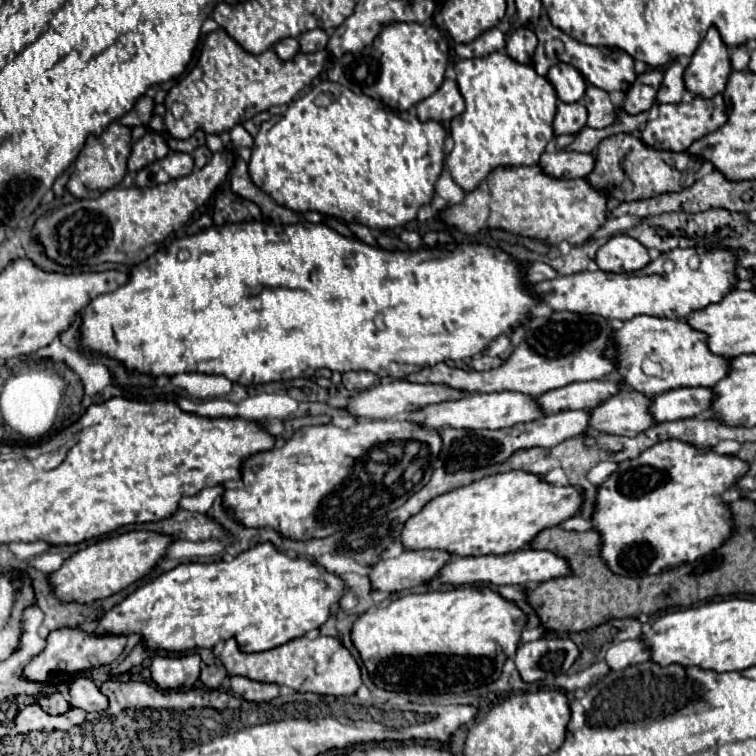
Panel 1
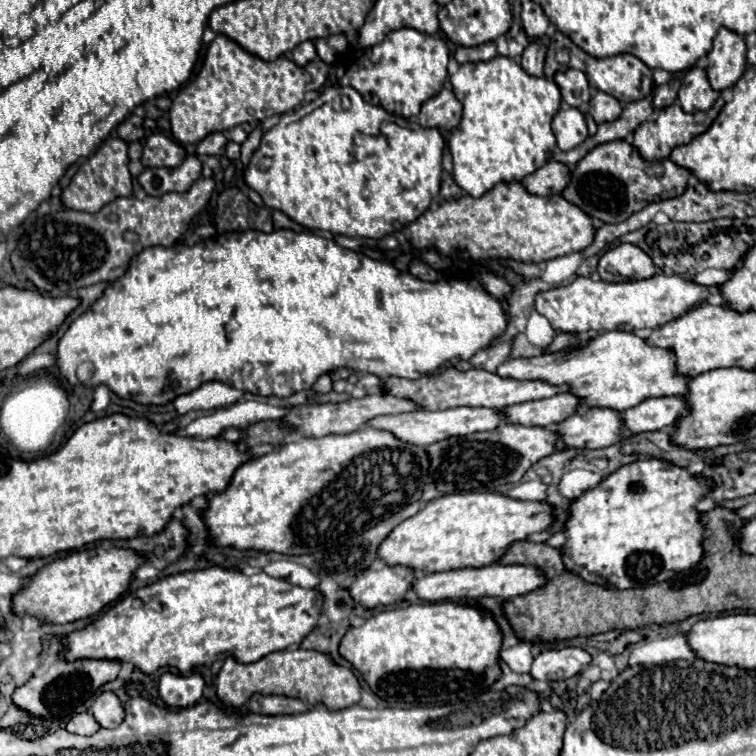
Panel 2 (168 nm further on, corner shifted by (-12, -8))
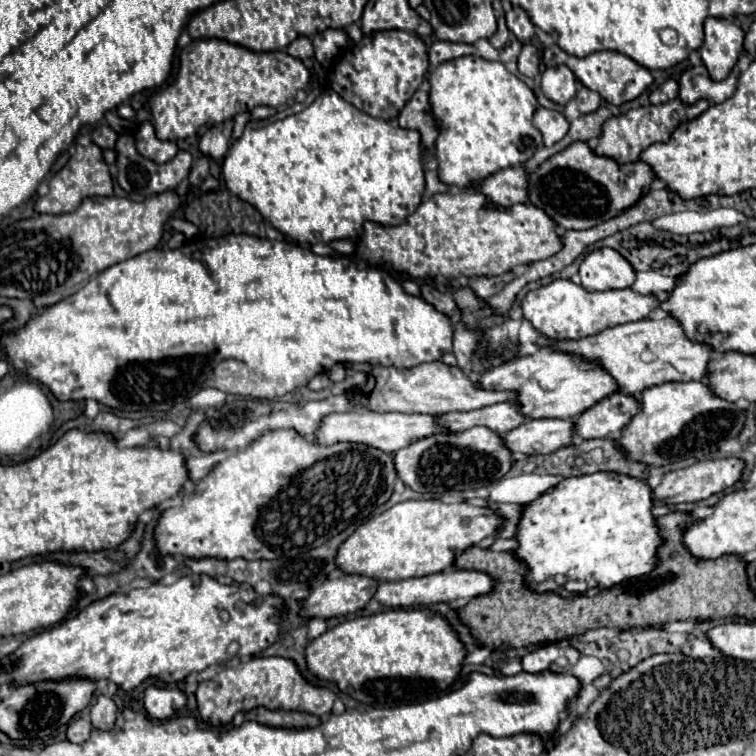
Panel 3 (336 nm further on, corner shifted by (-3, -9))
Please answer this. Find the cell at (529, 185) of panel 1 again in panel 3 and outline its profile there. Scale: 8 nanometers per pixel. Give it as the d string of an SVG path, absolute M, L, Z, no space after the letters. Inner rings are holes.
M467 188L467 190L459 192L459 194L449 194L449 192L445 192L445 194L435 194L435 196L429 198L427 202L421 202L419 208L417 208L411 216L407 216L407 220L405 220L403 224L399 224L399 226L381 226L381 224L375 224L375 222L367 222L363 228L365 228L365 232L363 232L361 242L359 242L359 248L357 248L357 254L359 254L359 256L367 258L367 260L373 262L373 264L383 262L383 260L385 260L385 262L391 262L395 270L399 270L399 272L403 272L403 274L407 274L407 276L411 276L411 278L421 278L421 280L427 278L427 276L457 278L459 274L463 274L463 276L499 276L499 274L505 274L505 272L513 270L513 268L519 266L519 264L531 264L531 262L537 262L537 260L551 258L551 256L555 256L555 254L563 248L563 240L561 240L561 236L559 236L559 232L557 232L555 220L553 220L547 212L543 212L541 208L535 208L533 204L527 204L527 202L525 202L525 204L515 204L515 206L509 206L509 208L501 208L501 206L495 206L485 194L481 194L481 192L473 190L473 188Z

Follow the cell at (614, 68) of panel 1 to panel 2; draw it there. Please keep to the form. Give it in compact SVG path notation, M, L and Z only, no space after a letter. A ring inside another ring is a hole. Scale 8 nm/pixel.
M560 31L554 33L552 41L550 41L550 51L554 49L562 49L562 47L568 47L570 51L570 61L568 65L574 67L574 69L580 69L588 83L594 87L594 89L600 89L612 97L616 97L620 103L630 103L630 101L640 101L644 97L650 95L652 91L652 69L646 67L638 57L630 55L630 53L620 53L620 55L612 55L612 57L604 57L604 59L596 59L596 57L590 57L588 53L584 53L580 47L576 47L574 43L570 43L568 37L564 37Z

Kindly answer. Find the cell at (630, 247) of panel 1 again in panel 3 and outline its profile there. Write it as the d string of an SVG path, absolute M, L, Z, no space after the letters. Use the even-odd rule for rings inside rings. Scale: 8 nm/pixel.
M599 248L585 256L579 268L579 276L581 286L593 292L593 290L629 288L635 282L637 272L613 248Z

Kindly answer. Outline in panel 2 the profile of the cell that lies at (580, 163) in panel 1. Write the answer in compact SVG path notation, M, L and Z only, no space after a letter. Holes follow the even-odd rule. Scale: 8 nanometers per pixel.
M548 161L538 167L532 175L526 175L520 183L528 187L532 195L556 195L562 193L570 179L570 169L558 161Z

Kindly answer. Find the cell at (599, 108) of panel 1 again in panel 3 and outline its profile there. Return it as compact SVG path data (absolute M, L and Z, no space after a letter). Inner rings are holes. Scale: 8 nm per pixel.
M579 86L575 102L577 102L577 108L581 114L591 114L601 106L601 96L597 92L591 92L589 88Z

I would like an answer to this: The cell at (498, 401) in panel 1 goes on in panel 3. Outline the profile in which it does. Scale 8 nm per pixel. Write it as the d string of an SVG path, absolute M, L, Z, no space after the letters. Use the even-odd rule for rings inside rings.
M363 410L363 412L339 412L339 414L325 416L315 440L319 440L319 444L361 442L361 444L379 448L383 452L395 452L415 444L421 438L427 438L439 432L447 432L447 428L441 422L437 422L437 416L431 416L431 414L399 414L399 412L379 414L379 412Z

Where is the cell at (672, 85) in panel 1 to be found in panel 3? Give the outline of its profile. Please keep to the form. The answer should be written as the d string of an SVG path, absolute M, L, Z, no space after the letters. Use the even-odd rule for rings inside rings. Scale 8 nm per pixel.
M697 66L697 68L687 68L681 78L679 78L679 100L687 106L695 104L697 100L705 98L711 104L723 102L727 100L727 96L733 96L735 90L735 80L739 78L739 70L737 66L733 68L733 72L721 80L721 82L713 82L709 78L709 74L705 74L705 66Z

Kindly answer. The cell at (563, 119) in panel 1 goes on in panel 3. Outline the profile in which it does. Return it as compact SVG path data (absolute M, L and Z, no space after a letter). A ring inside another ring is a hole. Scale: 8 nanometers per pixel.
M539 108L535 112L533 124L543 134L545 146L553 146L555 142L559 142L569 132L567 118L559 112L553 112L553 110L547 110L547 108Z

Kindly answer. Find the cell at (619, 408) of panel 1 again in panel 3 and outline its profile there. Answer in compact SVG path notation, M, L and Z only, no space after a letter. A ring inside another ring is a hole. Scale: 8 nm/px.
M529 418L519 428L507 432L505 444L515 454L551 454L571 444L575 422L561 418Z

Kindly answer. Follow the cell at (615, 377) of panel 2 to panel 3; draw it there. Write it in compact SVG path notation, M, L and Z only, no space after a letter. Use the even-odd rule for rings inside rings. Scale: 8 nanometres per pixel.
M539 348L533 356L497 364L479 378L479 384L487 390L517 390L519 408L527 418L577 418L593 404L619 392L617 380L599 360L587 360L553 348Z

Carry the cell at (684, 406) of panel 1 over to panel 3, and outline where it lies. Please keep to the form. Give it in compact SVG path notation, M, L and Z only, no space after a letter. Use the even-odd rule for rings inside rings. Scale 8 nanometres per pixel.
M617 392L611 400L603 400L603 404L595 404L591 412L583 412L575 420L577 436L589 438L613 438L623 432L623 428L641 412L641 400L631 394Z

